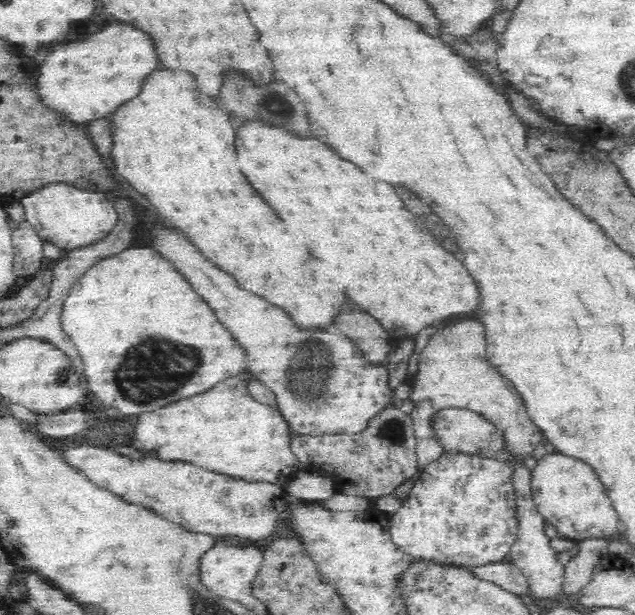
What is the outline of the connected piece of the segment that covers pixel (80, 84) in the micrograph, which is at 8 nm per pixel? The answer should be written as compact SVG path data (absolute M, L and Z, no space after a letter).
M110 25L104 31L90 37L90 41L78 41L78 43L66 43L58 45L40 63L40 75L36 83L38 99L40 103L60 115L64 121L84 125L96 119L102 119L106 115L112 115L120 105L134 99L142 91L142 83L146 77L156 69L156 57L154 47L150 45L150 39L144 33L138 33L138 29L130 29L130 25Z

